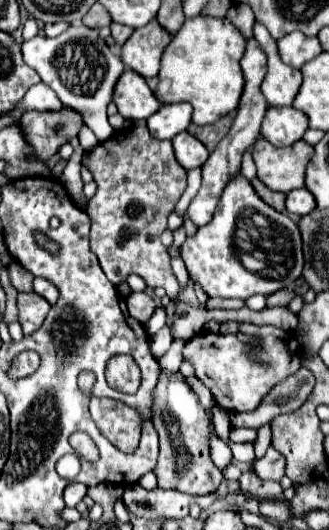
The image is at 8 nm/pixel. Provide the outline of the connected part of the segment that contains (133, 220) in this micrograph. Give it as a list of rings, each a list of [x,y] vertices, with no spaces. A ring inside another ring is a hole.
[[[134,123],[130,129],[124,129],[110,137],[104,143],[88,149],[84,153],[82,165],[86,165],[98,185],[96,195],[90,199],[86,213],[92,219],[90,245],[96,253],[102,271],[106,277],[120,285],[130,273],[140,275],[148,287],[164,287],[166,295],[172,299],[176,310],[170,331],[174,339],[192,339],[208,321],[248,321],[256,325],[274,325],[286,331],[294,331],[298,317],[288,307],[264,307],[262,311],[252,311],[248,307],[236,311],[206,311],[190,307],[180,301],[180,283],[172,273],[170,257],[166,247],[160,241],[162,231],[166,229],[166,219],[174,211],[176,201],[186,189],[186,169],[176,161],[172,143],[154,139],[144,125]],[[166,253],[166,267],[164,267]]]

